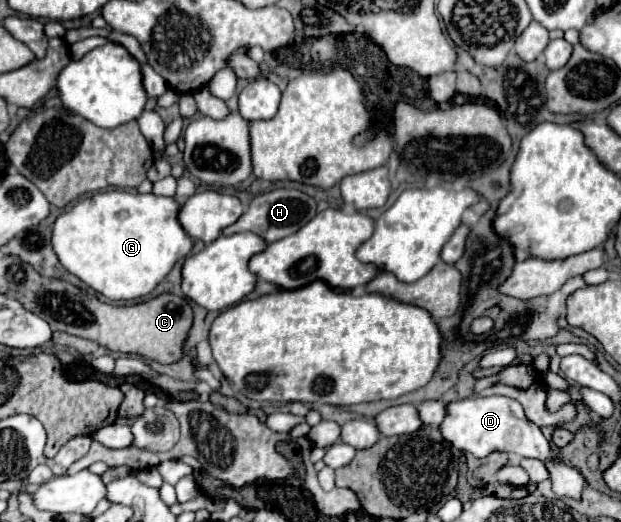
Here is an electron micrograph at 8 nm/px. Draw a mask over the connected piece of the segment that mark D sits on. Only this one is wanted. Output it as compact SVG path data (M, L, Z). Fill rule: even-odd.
M493 395L493 397L467 397L461 401L453 401L447 405L447 417L441 425L443 437L455 445L461 451L473 453L475 457L487 457L493 451L505 451L505 453L515 453L521 457L531 457L531 459L541 459L551 475L553 491L563 497L579 499L581 491L585 487L585 479L577 469L565 467L557 461L557 455L551 449L551 441L545 439L541 429L525 417L525 411L519 401L503 395Z

